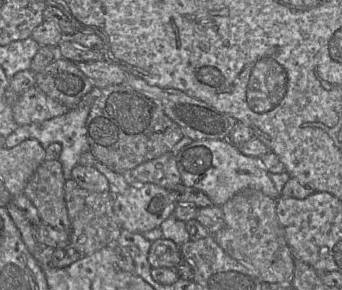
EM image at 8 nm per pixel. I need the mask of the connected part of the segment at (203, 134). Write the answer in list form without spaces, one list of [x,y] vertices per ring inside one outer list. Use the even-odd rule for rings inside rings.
[[[127,74],[127,78],[123,83],[157,102],[165,114],[181,128],[184,136],[193,141],[200,139],[228,139],[229,133],[237,124],[234,117],[216,110],[204,101],[191,97],[179,89],[150,85],[133,74]]]

